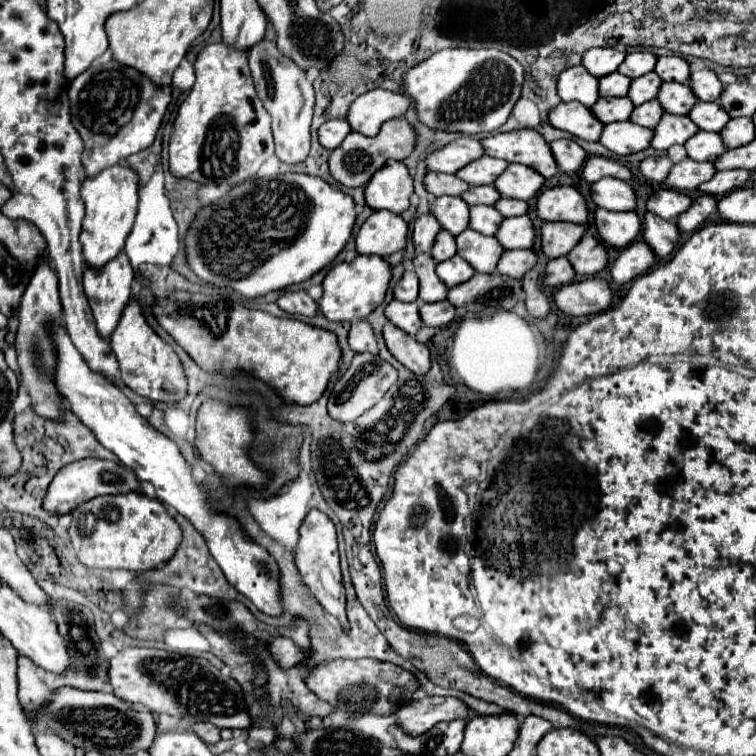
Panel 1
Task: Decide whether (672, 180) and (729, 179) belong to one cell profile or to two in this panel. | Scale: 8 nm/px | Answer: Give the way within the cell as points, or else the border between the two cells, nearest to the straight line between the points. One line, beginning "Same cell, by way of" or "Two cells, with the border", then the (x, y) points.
Two cells, with the border (698, 190), (701, 184), (704, 184), (705, 182), (711, 180), (711, 178), (713, 178), (713, 176), (718, 171)

